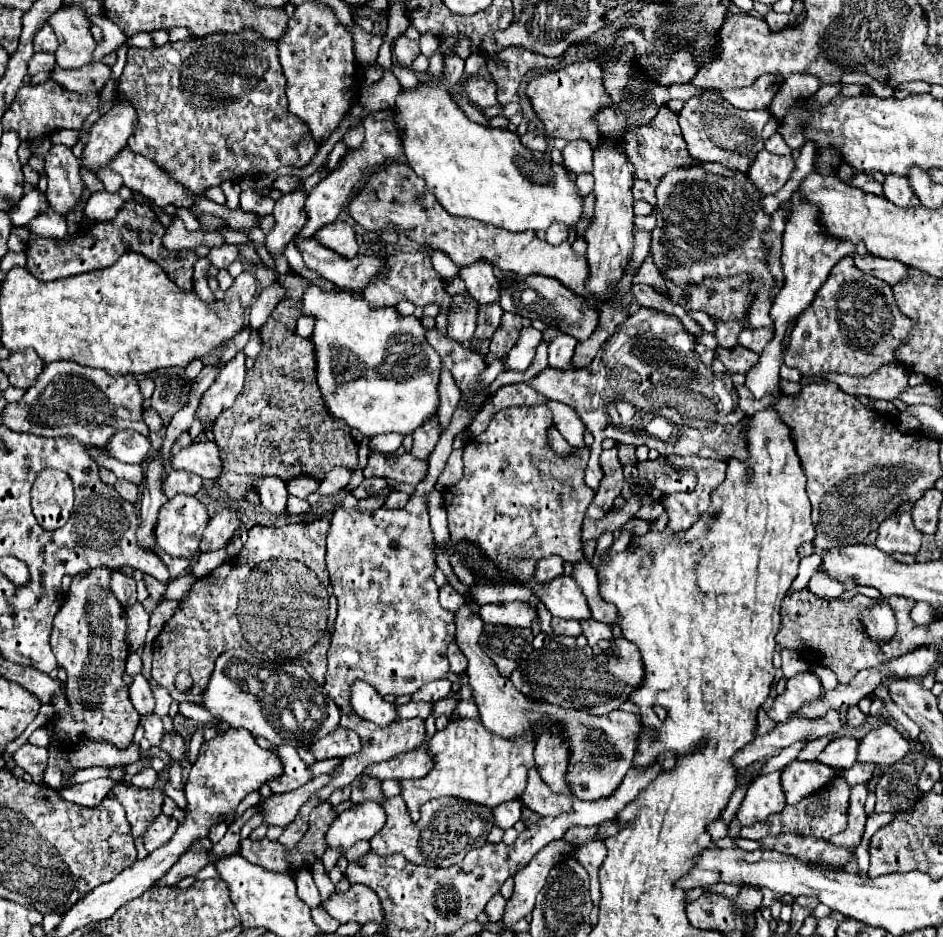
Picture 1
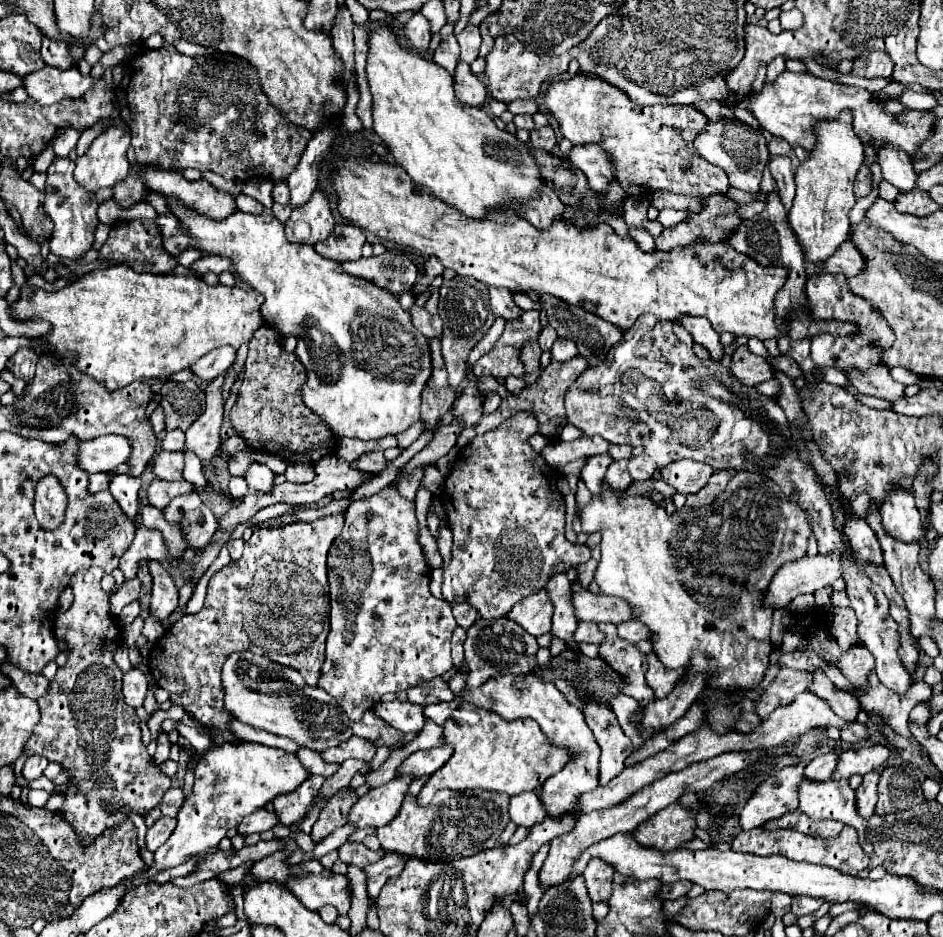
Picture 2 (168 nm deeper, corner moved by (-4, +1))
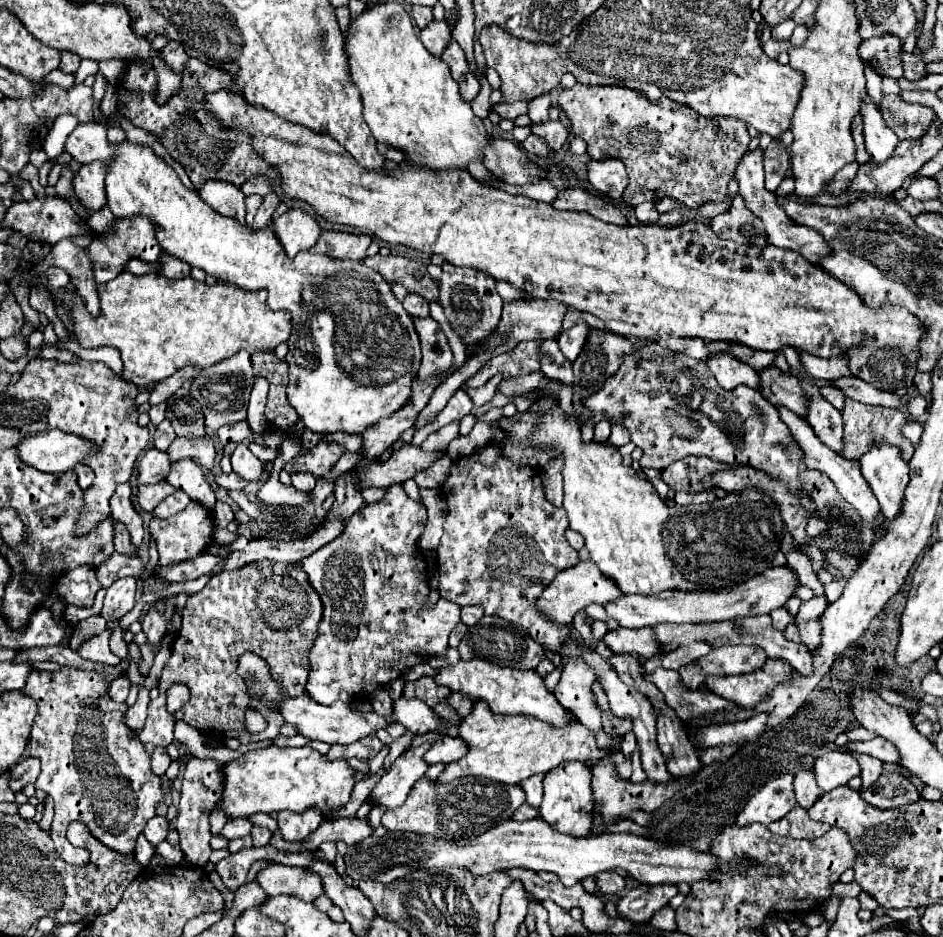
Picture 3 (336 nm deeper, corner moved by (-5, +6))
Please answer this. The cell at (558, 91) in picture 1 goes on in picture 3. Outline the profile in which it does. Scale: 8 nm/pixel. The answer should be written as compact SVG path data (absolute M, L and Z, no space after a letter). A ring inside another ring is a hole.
M575 85L573 89L563 89L559 95L559 109L567 115L571 121L571 131L575 137L581 137L587 143L587 153L593 159L603 157L615 157L621 159L629 173L629 185L623 193L623 201L629 207L635 207L643 201L659 201L661 197L673 197L681 199L681 203L695 207L707 201L723 201L727 197L727 185L733 177L735 165L739 163L739 157L749 147L749 133L747 125L733 117L703 117L689 109L687 105L675 103L667 97L661 97L659 101L647 101L643 93L617 87L617 85ZM637 133L651 133L653 145L651 149L635 143Z

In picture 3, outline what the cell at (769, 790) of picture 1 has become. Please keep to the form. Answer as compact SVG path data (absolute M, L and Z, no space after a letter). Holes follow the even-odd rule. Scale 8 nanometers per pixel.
M781 775L777 779L771 779L767 785L763 785L745 805L745 809L737 817L737 825L749 825L749 823L763 823L769 825L771 821L777 821L785 817L795 805L795 791L793 791L793 775Z

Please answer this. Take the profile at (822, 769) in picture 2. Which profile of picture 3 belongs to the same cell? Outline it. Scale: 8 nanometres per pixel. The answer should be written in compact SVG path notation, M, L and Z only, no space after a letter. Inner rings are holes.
M805 769L799 771L795 775L795 795L797 795L797 803L805 809L809 809L815 803L815 797L821 797L821 789L815 781L815 771L813 769Z

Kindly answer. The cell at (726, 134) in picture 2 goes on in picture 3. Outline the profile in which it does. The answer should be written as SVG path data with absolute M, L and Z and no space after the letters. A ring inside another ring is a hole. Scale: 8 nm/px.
M757 147L755 151L747 151L737 169L735 169L735 179L739 183L739 195L743 197L745 205L749 211L753 211L753 215L757 215L763 223L765 223L765 229L767 229L767 237L769 237L769 243L775 245L775 247L783 247L783 249L791 249L791 251L797 251L801 253L807 261L811 263L819 263L823 257L829 257L833 253L833 249L829 247L829 243L821 237L819 231L811 229L811 227L803 227L803 225L797 225L795 221L791 221L785 211L777 205L777 195L767 191L765 189L765 171L763 171L763 149Z

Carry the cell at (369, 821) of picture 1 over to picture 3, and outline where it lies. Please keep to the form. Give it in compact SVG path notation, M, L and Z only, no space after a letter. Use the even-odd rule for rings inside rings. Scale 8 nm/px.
M421 745L413 751L407 749L405 753L401 753L401 757L391 765L391 769L381 777L381 781L373 789L371 803L381 805L389 811L401 807L415 781L419 781L429 767L423 761L423 755L429 747L431 745Z

